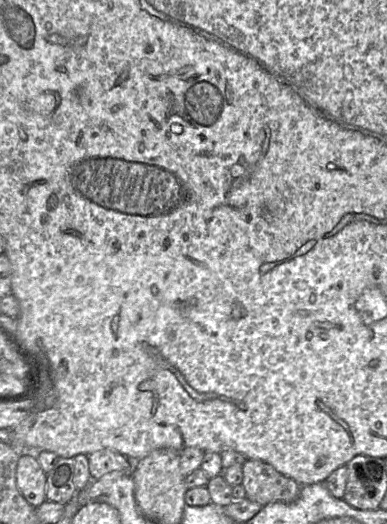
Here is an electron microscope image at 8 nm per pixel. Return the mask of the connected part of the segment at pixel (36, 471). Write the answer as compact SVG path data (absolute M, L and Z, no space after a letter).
M21 453L16 468L16 484L25 500L37 508L46 499L46 473L36 453Z

